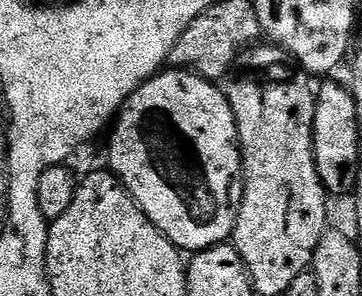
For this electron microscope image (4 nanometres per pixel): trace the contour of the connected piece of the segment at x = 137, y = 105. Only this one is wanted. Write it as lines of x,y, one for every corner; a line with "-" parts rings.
165,69
149,78
147,82
143,82
128,98
126,108
121,110
114,119
114,125
111,127
111,130
113,129
112,139
108,142
109,164
107,163
107,165
111,173
120,179
123,186
127,188
128,194
139,204
140,210
177,246
177,249
190,254
200,253
212,246
221,245
231,237
236,226
237,213
241,211
242,196
244,195
243,162
240,159
240,141
236,131
234,112
228,103
227,93
223,89
219,90
218,87
220,86
215,81
209,81
202,75
193,74
189,70

